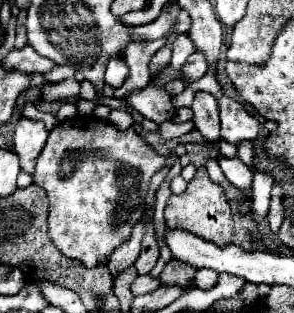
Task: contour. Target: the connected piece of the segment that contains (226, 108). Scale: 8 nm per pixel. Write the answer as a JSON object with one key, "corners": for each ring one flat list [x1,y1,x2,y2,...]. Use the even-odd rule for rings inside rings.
{"corners":[[222,96,218,98,218,110,222,122,222,138,230,144,240,144,244,140,252,142,258,136,258,120,250,116,238,100]]}

